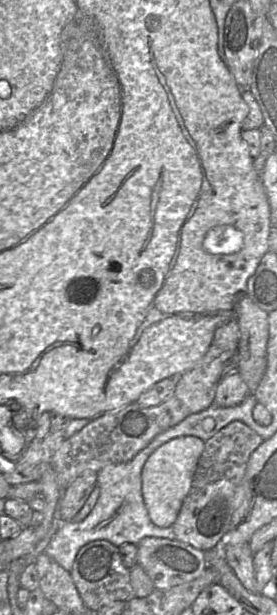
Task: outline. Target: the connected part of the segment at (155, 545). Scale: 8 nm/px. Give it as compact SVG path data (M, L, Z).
M144 537L137 547L137 564L150 577L155 589L163 590L187 583L207 570L204 551L176 539Z

